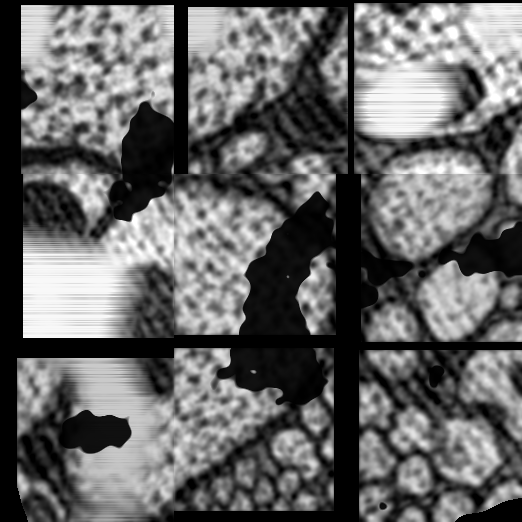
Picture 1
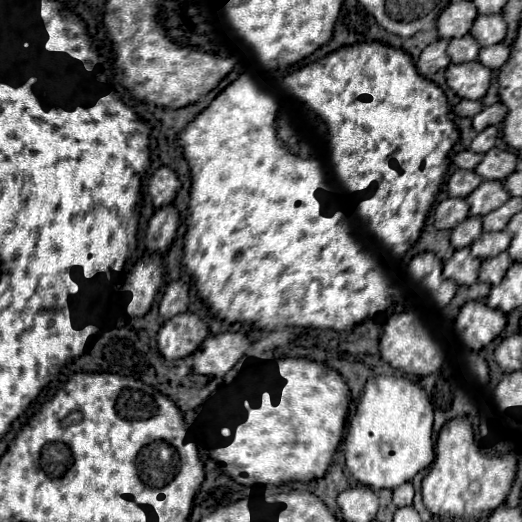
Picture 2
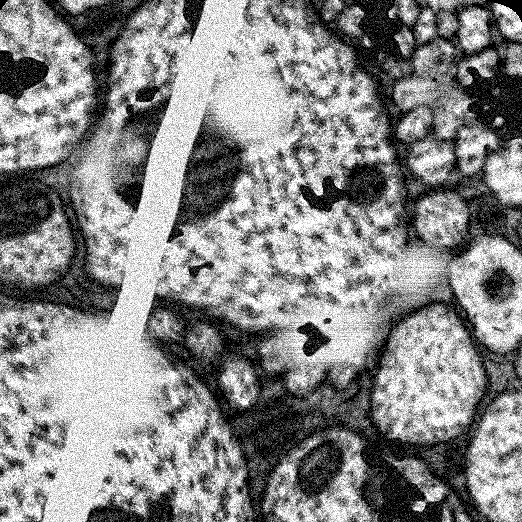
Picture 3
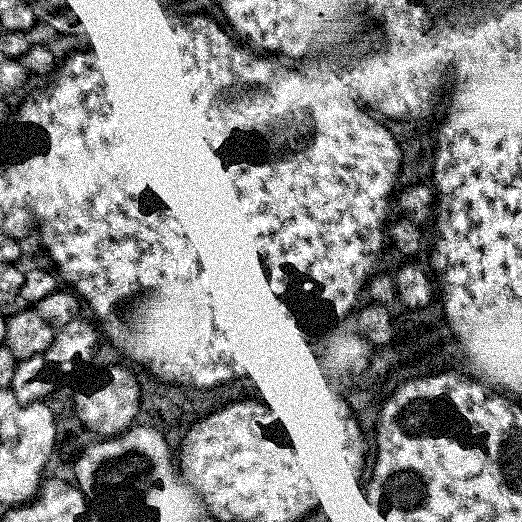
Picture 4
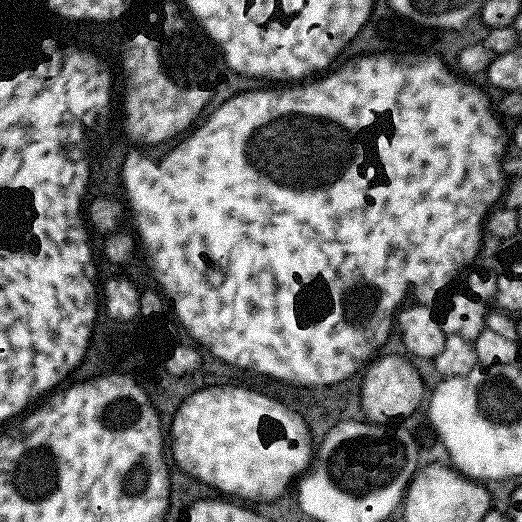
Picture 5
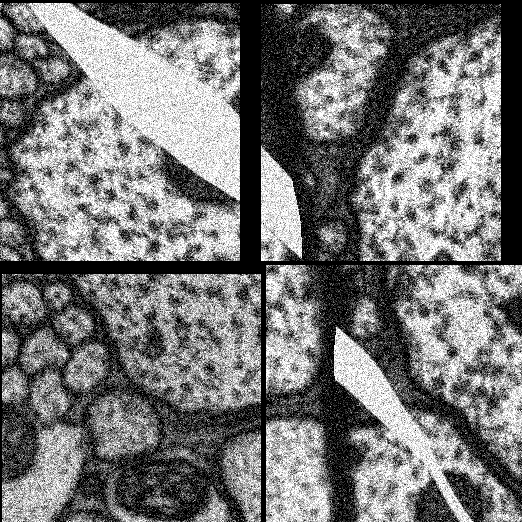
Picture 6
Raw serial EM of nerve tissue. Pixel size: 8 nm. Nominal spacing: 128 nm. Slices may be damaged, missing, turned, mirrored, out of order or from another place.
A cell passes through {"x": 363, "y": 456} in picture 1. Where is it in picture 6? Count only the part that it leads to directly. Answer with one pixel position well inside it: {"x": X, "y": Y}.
{"x": 40, "y": 350}

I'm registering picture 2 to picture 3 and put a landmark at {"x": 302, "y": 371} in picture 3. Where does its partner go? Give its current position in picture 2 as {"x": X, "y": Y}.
{"x": 177, "y": 338}

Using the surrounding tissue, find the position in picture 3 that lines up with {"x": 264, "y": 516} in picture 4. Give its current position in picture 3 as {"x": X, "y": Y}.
{"x": 469, "y": 414}

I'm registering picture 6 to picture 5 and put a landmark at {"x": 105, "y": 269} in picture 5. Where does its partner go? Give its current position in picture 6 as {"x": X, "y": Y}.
{"x": 372, "y": 279}

